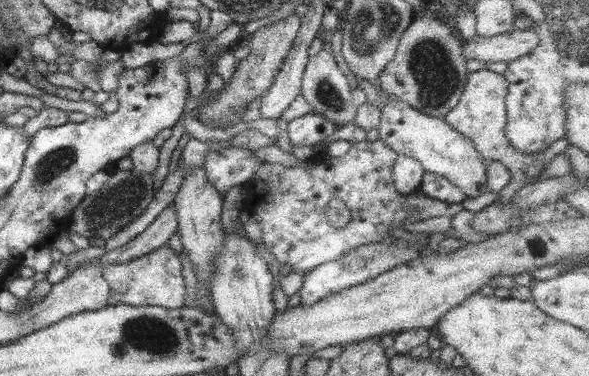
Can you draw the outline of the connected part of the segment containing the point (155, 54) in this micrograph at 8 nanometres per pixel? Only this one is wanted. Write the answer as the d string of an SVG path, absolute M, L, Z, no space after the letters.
M139 41L131 45L124 52L121 56L121 61L125 69L139 69L153 61L179 57L184 51L186 44L188 43L170 43L164 45L159 41L153 42L152 44L145 44L143 41Z

